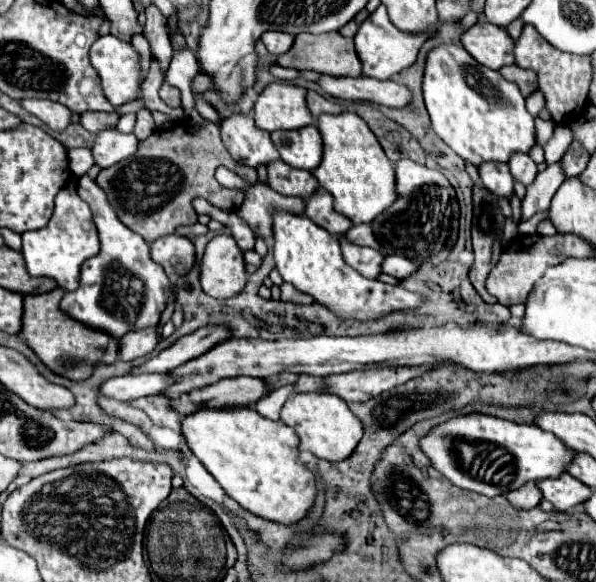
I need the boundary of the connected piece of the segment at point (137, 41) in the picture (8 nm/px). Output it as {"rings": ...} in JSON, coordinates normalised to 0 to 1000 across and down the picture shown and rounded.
{"rings":[[[228,58],[221,64],[221,77],[237,95],[237,119],[240,119],[240,132],[247,132],[252,117],[253,93],[250,76],[238,58]]]}

